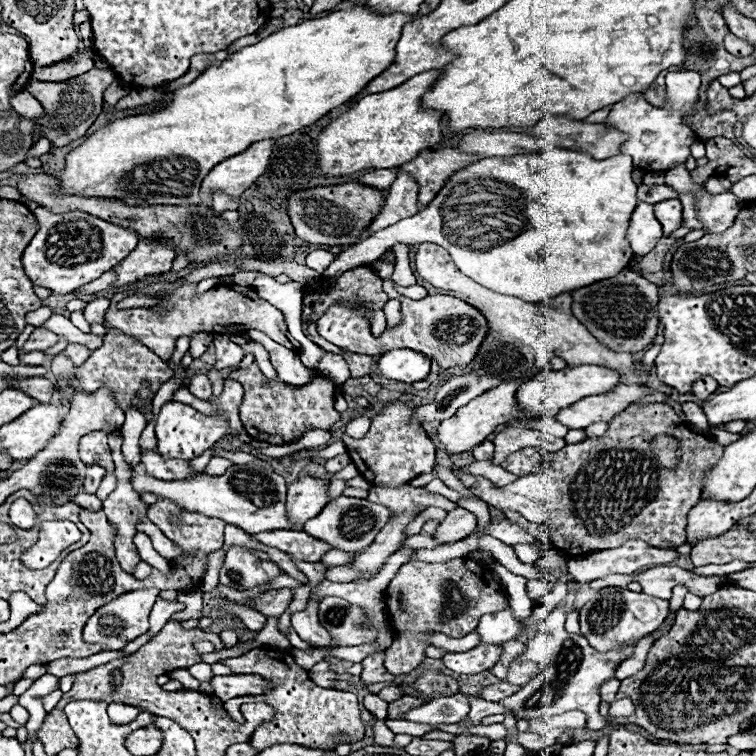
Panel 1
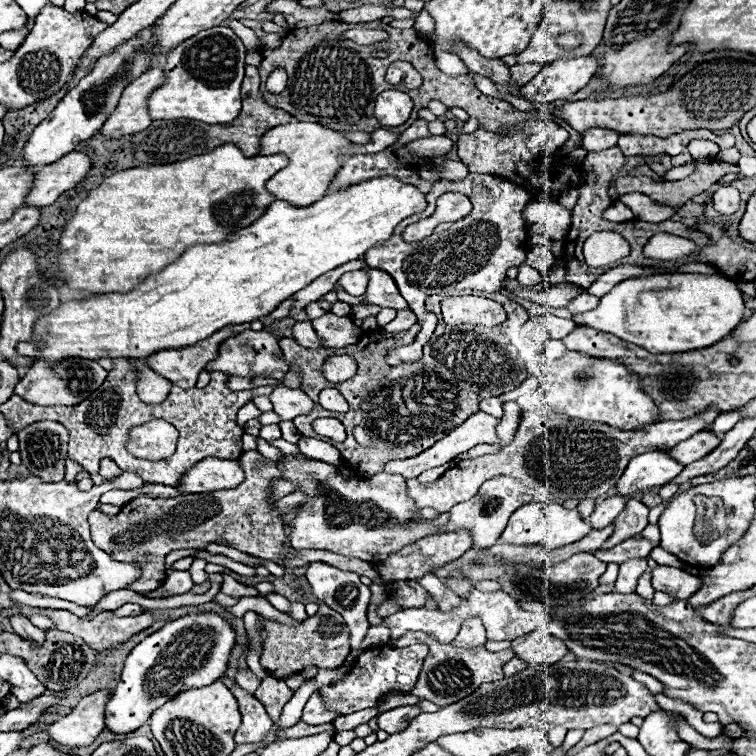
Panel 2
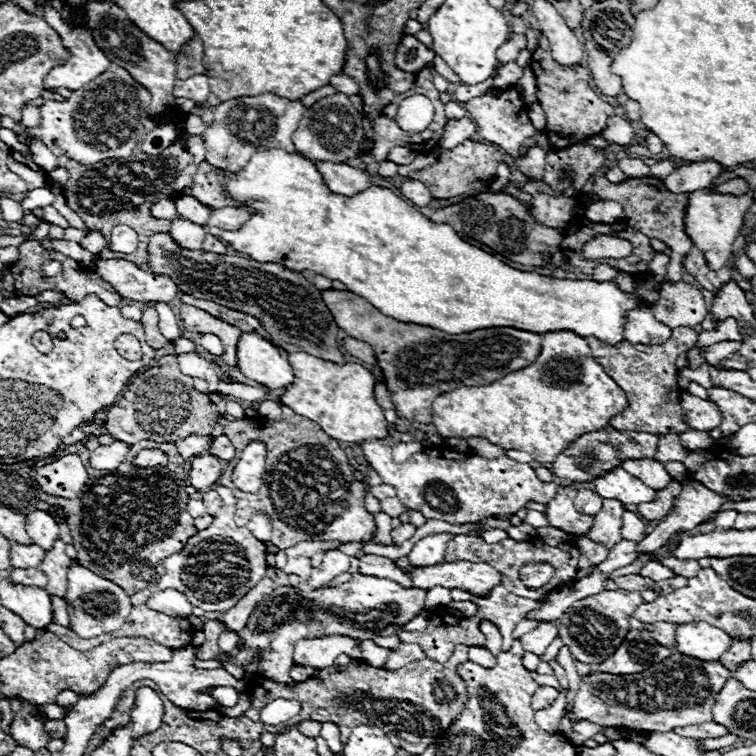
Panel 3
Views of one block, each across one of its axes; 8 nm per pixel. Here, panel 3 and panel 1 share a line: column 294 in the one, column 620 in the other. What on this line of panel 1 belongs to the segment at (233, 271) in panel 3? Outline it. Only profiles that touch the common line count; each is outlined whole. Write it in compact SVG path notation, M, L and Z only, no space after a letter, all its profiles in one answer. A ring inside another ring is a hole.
M622 270L618 276L594 282L572 292L574 316L610 350L640 352L658 332L658 290L652 282L632 270Z

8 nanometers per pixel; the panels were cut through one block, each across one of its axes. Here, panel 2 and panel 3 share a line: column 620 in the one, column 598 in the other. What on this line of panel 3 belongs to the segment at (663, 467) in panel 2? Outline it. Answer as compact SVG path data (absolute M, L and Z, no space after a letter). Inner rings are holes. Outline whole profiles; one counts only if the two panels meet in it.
M620 466L606 472L604 476L594 480L594 492L602 498L614 498L622 504L638 504L638 502L650 502L654 498L654 490L646 484L642 484L638 478L630 476Z

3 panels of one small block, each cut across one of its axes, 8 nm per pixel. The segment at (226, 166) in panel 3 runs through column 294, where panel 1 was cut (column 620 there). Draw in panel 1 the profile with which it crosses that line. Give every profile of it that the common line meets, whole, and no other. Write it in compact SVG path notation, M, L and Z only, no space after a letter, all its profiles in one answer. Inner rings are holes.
M668 72L666 74L666 90L668 100L664 108L654 108L644 100L644 94L628 94L624 100L612 106L608 116L608 124L626 132L630 138L620 148L622 154L630 156L636 168L644 168L648 172L664 172L674 164L684 164L690 156L690 146L696 140L696 134L686 124L686 114L694 110L694 102L698 100L700 74L696 72Z

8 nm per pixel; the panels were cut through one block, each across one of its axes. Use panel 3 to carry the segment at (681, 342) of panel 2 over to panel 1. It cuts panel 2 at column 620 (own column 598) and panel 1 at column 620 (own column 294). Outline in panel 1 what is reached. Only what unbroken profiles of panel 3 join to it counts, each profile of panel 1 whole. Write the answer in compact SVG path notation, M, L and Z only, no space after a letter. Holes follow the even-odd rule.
M550 148L540 154L482 158L480 162L456 172L422 212L404 218L398 224L392 224L340 252L324 272L324 280L332 284L352 266L376 262L396 242L410 246L432 242L446 248L458 270L478 284L536 304L548 296L578 290L580 286L588 286L600 278L612 278L612 274L618 274L630 264L634 254L626 238L626 228L636 202L632 158L622 154L608 160L594 160L584 152Z

